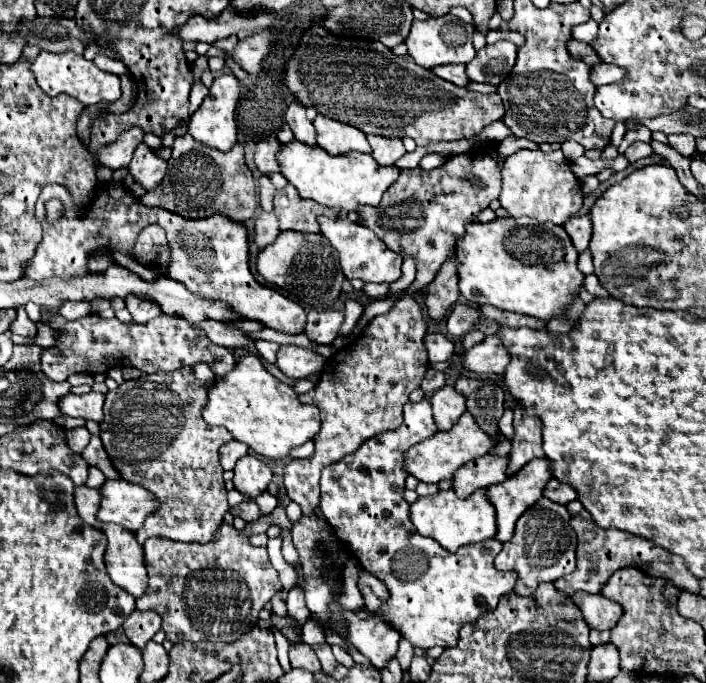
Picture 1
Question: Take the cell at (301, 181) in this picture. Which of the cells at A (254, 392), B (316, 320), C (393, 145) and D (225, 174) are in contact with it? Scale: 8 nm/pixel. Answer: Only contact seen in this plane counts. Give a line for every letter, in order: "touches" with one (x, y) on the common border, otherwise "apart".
A: apart
B: apart
C: touches (379, 163)
D: apart

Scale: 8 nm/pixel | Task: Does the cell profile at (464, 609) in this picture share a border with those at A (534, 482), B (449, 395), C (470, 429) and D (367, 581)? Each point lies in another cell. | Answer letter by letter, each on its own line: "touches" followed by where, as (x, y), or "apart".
A: touches (497, 540)
B: touches (432, 414)
C: touches (411, 447)
D: touches (382, 583)

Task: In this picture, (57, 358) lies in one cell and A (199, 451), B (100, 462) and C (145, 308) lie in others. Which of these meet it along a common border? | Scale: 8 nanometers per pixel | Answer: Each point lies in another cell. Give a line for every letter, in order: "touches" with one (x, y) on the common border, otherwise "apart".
A: touches (183, 367)
B: apart
C: touches (148, 322)

